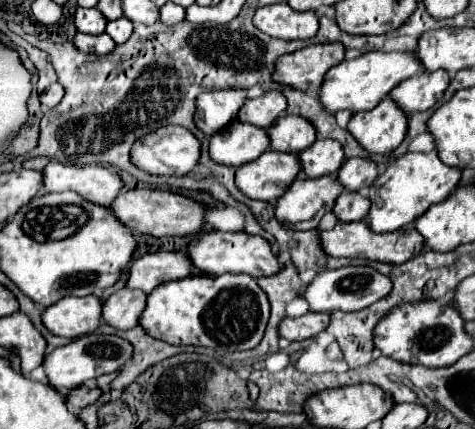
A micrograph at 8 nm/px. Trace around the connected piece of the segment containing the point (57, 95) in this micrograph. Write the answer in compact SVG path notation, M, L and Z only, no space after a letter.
M59 83L49 85L49 87L41 93L41 105L43 105L43 109L47 111L47 109L55 107L55 105L63 99L63 95L65 95L65 89L63 89Z

